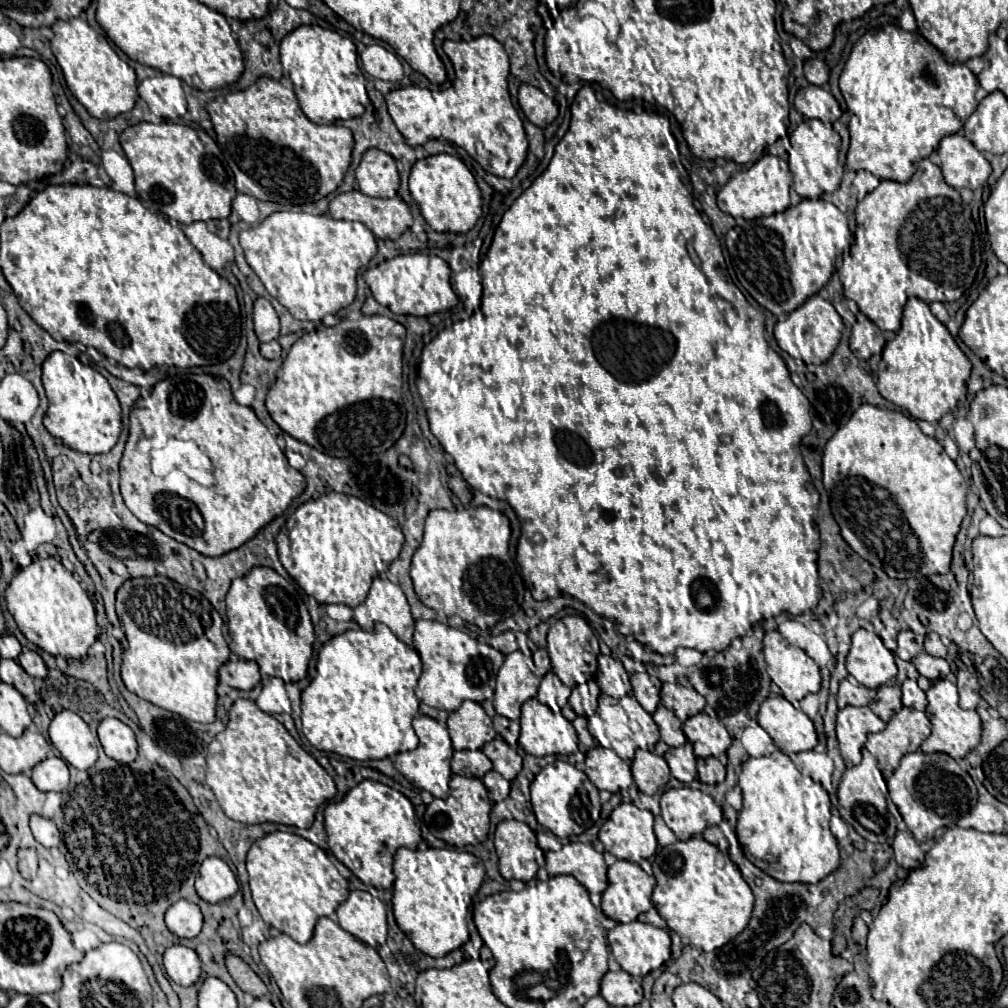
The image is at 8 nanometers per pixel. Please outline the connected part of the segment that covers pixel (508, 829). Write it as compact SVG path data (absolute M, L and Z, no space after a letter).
M504 820L494 834L496 854L500 858L500 874L506 880L530 882L538 868L544 866L544 852L536 844L536 834L518 820Z

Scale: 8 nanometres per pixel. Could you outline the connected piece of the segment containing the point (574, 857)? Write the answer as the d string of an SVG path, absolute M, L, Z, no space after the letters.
M570 842L564 844L558 852L546 852L544 868L550 876L574 876L582 886L586 886L588 892L602 894L604 888L608 888L608 866L604 862L604 856L596 852L590 844Z

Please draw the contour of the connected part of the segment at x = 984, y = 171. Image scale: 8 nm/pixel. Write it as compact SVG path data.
M950 134L940 142L938 156L942 160L942 174L948 186L962 190L980 188L992 174L990 162L974 148L962 134Z

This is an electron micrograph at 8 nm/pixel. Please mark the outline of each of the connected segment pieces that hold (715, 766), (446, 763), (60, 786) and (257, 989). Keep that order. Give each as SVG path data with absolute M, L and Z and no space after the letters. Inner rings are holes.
M708 757L698 760L698 778L704 784L720 784L726 777L726 768L718 758Z
M418 716L414 718L412 722L418 738L420 738L420 744L416 750L412 752L404 752L404 754L398 754L394 758L394 764L398 768L398 772L410 780L410 784L418 790L428 790L434 798L444 798L448 796L448 782L450 782L450 776L452 776L452 770L450 770L450 760L452 760L452 754L454 754L454 748L452 748L452 742L450 742L450 736L448 736L448 730L444 726L440 726L434 718L430 716Z
M50 754L46 760L36 764L36 768L32 768L32 782L42 792L50 792L50 790L62 792L68 786L68 780L70 780L68 766L56 754Z
M228 954L226 956L226 968L230 972L230 976L234 978L234 982L248 994L252 994L254 998L260 998L264 996L268 990L266 990L266 984L258 978L258 974L240 958L240 956L234 956L234 954Z

